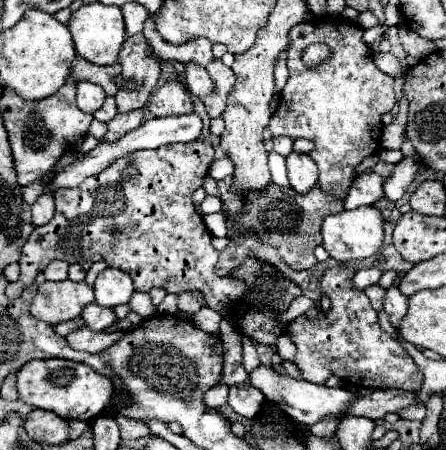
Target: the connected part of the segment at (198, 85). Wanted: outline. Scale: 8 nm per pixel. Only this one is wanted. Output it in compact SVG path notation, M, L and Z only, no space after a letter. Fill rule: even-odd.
M184 64L186 66L186 84L190 92L194 92L198 98L206 98L216 92L216 84L208 76L206 68L194 66L194 64Z

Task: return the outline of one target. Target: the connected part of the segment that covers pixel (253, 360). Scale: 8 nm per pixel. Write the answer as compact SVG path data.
M248 336L242 338L242 346L244 346L244 362L242 362L242 364L244 364L246 372L252 372L254 368L260 368L262 362L258 360L256 348L254 348L254 344L252 344L252 340L250 340Z

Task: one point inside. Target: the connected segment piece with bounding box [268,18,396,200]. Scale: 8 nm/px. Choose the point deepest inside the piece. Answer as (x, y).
(339, 105)

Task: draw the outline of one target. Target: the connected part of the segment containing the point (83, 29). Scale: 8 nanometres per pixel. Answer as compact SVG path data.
M100 2L88 4L88 6L80 6L76 12L72 12L72 18L68 22L68 30L74 38L74 46L76 52L98 66L108 66L108 64L116 64L118 62L118 54L120 48L126 40L126 28L124 28L124 16L122 10L116 6L104 6Z

